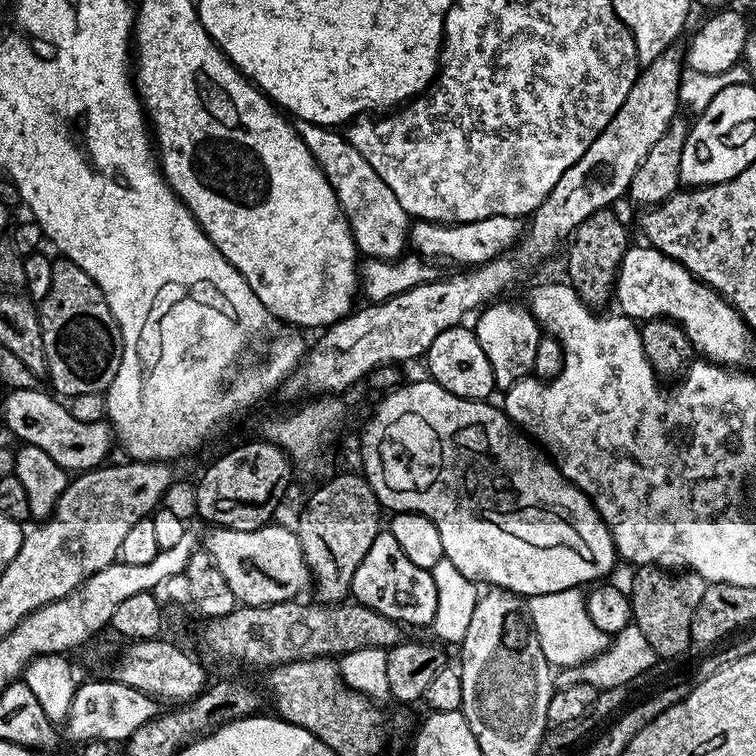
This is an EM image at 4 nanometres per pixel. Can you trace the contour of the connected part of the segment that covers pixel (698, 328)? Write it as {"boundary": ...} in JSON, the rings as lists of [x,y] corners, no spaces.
{"boundary":[[[629,247],[627,254],[622,258],[620,270],[616,273],[615,303],[620,303],[619,311],[625,316],[631,316],[637,322],[667,318],[675,324],[681,324],[684,333],[690,338],[693,349],[703,359],[725,366],[744,366],[748,360],[748,335],[750,329],[740,313],[724,299],[720,293],[713,290],[708,284],[703,284],[697,276],[692,276],[676,260],[671,260],[657,248]]]}

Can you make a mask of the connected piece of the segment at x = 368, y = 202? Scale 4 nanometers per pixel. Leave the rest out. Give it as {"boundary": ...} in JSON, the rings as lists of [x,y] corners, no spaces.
{"boundary":[[[296,120],[294,127],[302,142],[306,142],[310,154],[314,154],[322,174],[326,174],[348,220],[357,253],[373,260],[399,261],[410,244],[410,217],[406,210],[402,210],[402,202],[398,202],[394,190],[378,178],[374,166],[354,150],[347,135],[340,133],[339,136],[335,127],[311,124],[305,120]]]}

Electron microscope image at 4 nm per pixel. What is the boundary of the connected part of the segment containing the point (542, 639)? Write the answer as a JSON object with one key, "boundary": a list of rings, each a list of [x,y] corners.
{"boundary":[[[567,588],[554,594],[542,594],[529,597],[526,602],[526,616],[538,642],[538,652],[545,663],[554,668],[579,666],[604,652],[609,645],[609,635],[598,629],[590,621],[585,608],[585,591],[579,588]]]}

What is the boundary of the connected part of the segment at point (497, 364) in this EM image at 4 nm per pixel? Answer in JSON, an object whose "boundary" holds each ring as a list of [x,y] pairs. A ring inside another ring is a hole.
{"boundary":[[[504,302],[489,303],[479,313],[480,321],[474,324],[474,331],[482,350],[486,350],[486,358],[490,358],[497,389],[506,390],[532,372],[534,354],[538,351],[542,328],[523,303],[500,303]]]}

